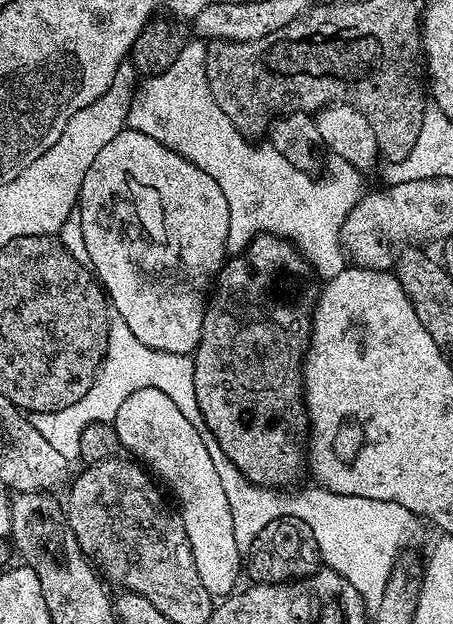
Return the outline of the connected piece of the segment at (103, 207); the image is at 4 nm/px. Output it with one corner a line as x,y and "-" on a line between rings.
125,127
124,131
114,134
111,142
102,146
102,151
94,157
90,170
86,170
86,178
82,178
82,190
78,201
78,220
80,216
80,236
84,239
84,252
87,263
90,265
95,277
100,281
100,287
104,289
115,315
130,326
134,338
138,342
146,342
154,350
162,350
170,354
182,354
183,356
195,353
200,335
202,334
202,322
206,301
210,295
210,289
214,281
220,275
220,269
226,263
226,238
228,237
228,207
226,206
226,194
222,194
222,186
206,174
206,170
198,170
194,162
182,158
174,150
162,146
162,142
154,142
150,134
142,134
138,130

